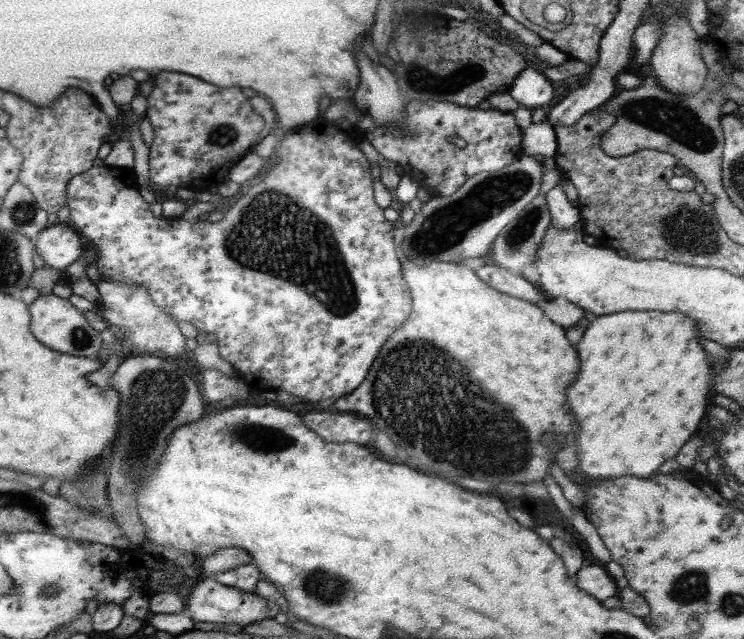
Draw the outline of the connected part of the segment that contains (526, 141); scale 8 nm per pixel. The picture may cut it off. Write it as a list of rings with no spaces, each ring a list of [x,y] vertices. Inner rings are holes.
[[[548,120],[531,123],[522,131],[521,152],[526,156],[553,158],[558,150],[555,128]]]

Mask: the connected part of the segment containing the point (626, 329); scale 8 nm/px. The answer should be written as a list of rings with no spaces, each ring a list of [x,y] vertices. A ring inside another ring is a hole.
[[[622,311],[598,315],[586,328],[580,344],[580,374],[568,388],[568,404],[578,418],[578,456],[580,470],[592,482],[619,476],[648,478],[658,466],[674,458],[678,450],[698,430],[711,402],[709,358],[698,343],[700,332],[694,319],[679,312]]]

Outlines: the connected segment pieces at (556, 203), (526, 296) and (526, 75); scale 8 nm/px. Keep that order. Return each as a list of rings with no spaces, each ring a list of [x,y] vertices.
[[[561,174],[559,183],[549,190],[546,194],[547,205],[552,217],[551,225],[561,231],[568,231],[573,228],[574,224],[581,220],[580,211],[575,207],[564,193],[561,181],[565,177]]]
[[[484,265],[476,270],[476,275],[484,283],[489,284],[491,288],[535,305],[546,297],[528,280],[520,275],[515,275],[514,272],[501,268],[499,265]]]
[[[529,66],[514,79],[508,91],[516,102],[528,108],[548,104],[554,96],[550,80],[542,71]]]

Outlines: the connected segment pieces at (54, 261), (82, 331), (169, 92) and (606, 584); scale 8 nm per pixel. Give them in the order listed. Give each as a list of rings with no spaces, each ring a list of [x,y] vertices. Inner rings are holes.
[[[56,222],[53,225],[47,226],[39,232],[34,244],[35,252],[40,254],[44,264],[62,273],[65,272],[68,266],[76,262],[83,252],[79,232],[68,223]]]
[[[53,293],[39,296],[29,305],[31,334],[42,344],[56,352],[76,357],[95,358],[103,344],[100,333],[92,329],[83,312],[76,309],[68,299]]]
[[[160,70],[153,76],[154,88],[147,95],[148,105],[144,116],[154,129],[154,139],[149,147],[149,180],[158,186],[177,186],[193,190],[208,190],[223,181],[228,170],[246,156],[264,130],[264,119],[250,106],[250,100],[238,86],[222,88],[206,84],[196,76]]]
[[[589,565],[576,573],[576,586],[588,592],[596,600],[604,601],[610,596],[618,595],[619,588],[604,566]]]

